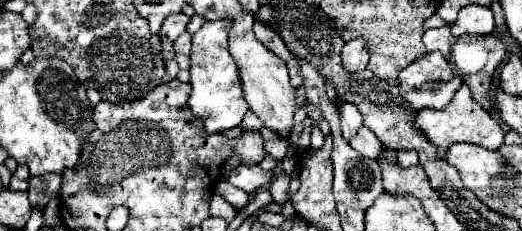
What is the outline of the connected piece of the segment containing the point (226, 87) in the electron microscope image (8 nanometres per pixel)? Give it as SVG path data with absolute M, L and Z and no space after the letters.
M207 20L199 32L193 34L193 50L191 50L191 96L187 100L191 112L203 122L207 134L225 132L241 124L245 112L249 110L243 94L239 70L227 48L229 22L227 20Z

